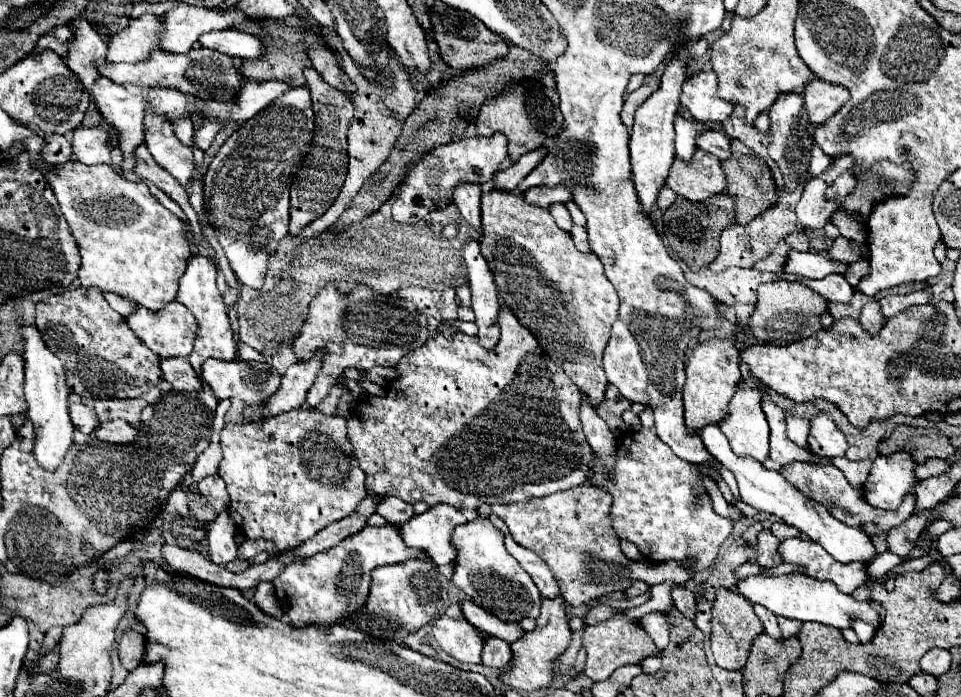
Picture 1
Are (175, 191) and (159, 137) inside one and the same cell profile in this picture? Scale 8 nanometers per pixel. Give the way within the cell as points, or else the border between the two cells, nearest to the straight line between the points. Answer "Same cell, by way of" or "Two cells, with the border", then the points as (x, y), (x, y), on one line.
Two cells, with the border (145, 143), (154, 160), (162, 168), (165, 168), (177, 180), (177, 183), (188, 188)

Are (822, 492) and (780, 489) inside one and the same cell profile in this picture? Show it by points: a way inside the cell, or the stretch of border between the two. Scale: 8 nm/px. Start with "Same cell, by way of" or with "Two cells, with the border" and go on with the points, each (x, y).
Two cells, with the border (780, 471), (780, 474), (802, 494), (808, 496), (810, 500), (825, 506), (826, 510), (836, 520), (847, 524)

